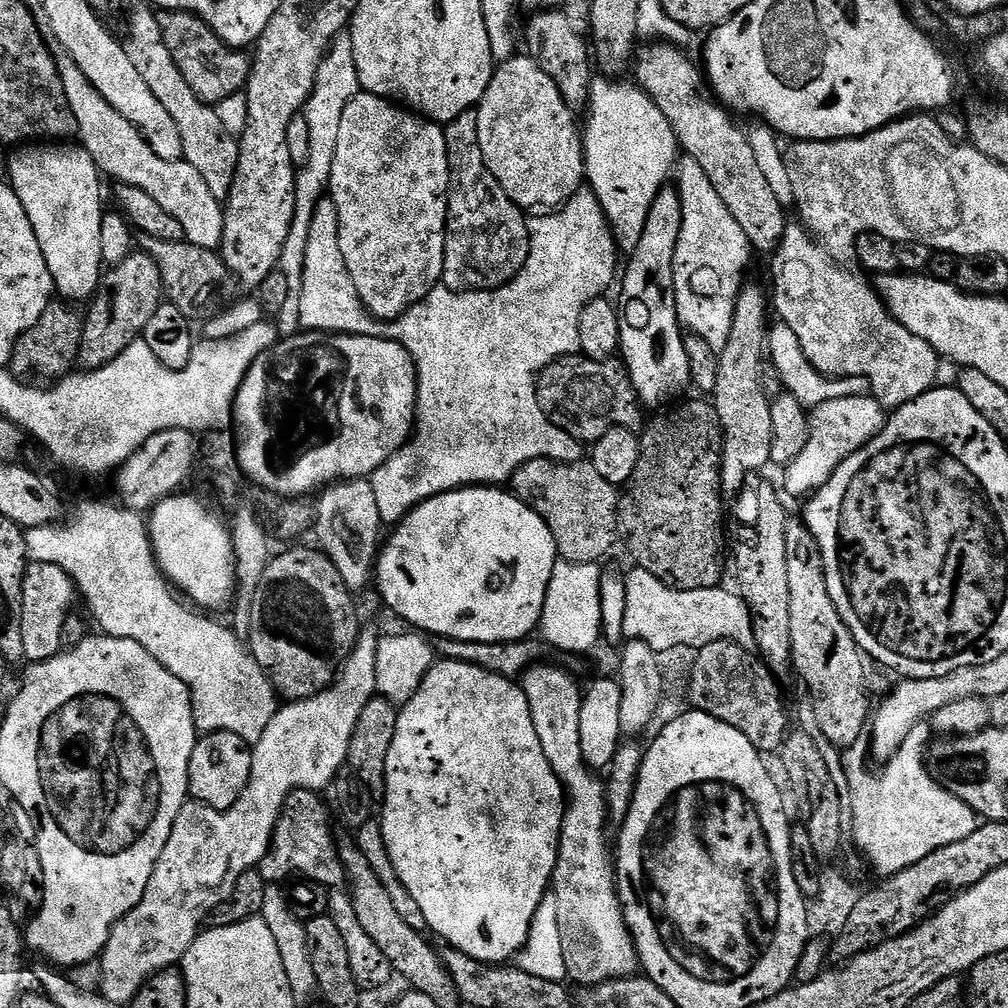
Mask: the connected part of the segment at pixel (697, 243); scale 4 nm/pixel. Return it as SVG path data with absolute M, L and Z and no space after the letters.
M692 164L688 172L680 176L678 191L682 202L682 234L678 238L678 250L674 254L674 290L676 291L676 309L681 325L689 333L700 335L720 353L730 338L730 326L734 322L734 306L740 297L740 289L746 283L744 271L754 257L752 243L742 234L742 226L734 222L734 214L726 210L726 202L718 198L718 190L710 186L710 178L702 170L702 166Z

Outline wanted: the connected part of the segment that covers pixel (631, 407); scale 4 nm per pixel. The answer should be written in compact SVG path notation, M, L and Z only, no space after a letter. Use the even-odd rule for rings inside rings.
M583 354L564 356L547 364L536 377L536 397L554 426L588 446L612 428L636 430L645 423L646 409L634 390L634 382L630 382L628 367L620 358L592 360Z

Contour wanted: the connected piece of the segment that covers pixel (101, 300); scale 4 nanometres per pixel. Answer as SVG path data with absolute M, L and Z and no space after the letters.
M133 251L120 264L113 265L110 269L107 269L101 277L96 295L93 296L89 303L89 306L91 306L88 312L85 311L84 314L83 336L79 346L77 363L85 371L92 371L108 365L126 346L132 344L133 341L143 335L146 323L154 318L155 311L163 304L164 295L164 283L158 271L157 263L142 251Z

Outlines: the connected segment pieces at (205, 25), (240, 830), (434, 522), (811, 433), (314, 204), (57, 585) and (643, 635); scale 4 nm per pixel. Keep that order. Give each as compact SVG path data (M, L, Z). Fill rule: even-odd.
M174 8L157 11L156 21L162 26L162 38L166 38L166 50L178 62L182 78L190 82L190 90L198 94L202 102L215 106L230 94L244 92L248 87L248 76L252 72L252 61L247 51L230 48L214 34L211 23L204 21L195 11L179 12Z
M365 627L344 667L340 669L335 680L322 692L305 700L293 700L285 703L274 714L270 726L266 726L266 734L252 748L252 773L250 782L244 793L225 812L214 810L205 804L189 802L182 806L178 818L174 818L174 830L170 830L170 838L166 842L166 850L162 850L162 858L152 871L150 882L132 912L128 912L112 928L110 938L103 952L98 957L100 965L99 995L110 1001L113 1006L131 1005L132 999L139 994L144 981L158 972L179 965L184 959L186 950L202 931L200 923L207 921L215 908L219 908L232 896L238 878L242 873L255 869L261 858L268 853L272 844L272 835L284 809L286 798L295 788L327 789L328 783L345 767L348 758L350 738L358 726L358 718L362 718L362 710L376 690L376 662L381 637L376 636L372 628Z
M473 486L443 492L412 509L399 524L391 529L391 532L392 537L389 540L387 537L376 561L374 584L375 587L380 587L380 596L384 599L385 606L390 611L397 612L408 623L408 626L424 634L433 632L433 637L436 638L445 636L451 640L465 640L466 642L514 642L531 637L539 629L542 610L546 602L546 590L550 586L554 566L558 563L556 543L554 534L550 534L550 526L546 521L534 509L512 495L511 491L500 486Z
M873 395L834 398L816 406L810 416L806 450L783 469L785 490L792 496L811 497L830 479L834 470L838 470L842 461L869 444L885 423L886 409Z
M341 34L332 41L331 48L322 58L318 66L318 78L314 82L314 90L310 94L308 103L304 105L302 113L310 126L310 150L307 160L296 173L296 189L294 190L294 220L290 222L290 232L286 234L286 242L282 245L279 268L286 274L286 286L290 289L286 293L286 302L280 312L275 313L274 323L277 337L294 336L301 331L300 315L302 314L302 278L306 275L306 246L310 242L310 225L314 219L314 210L318 210L318 202L322 202L329 195L330 174L334 170L334 150L338 150L338 130L342 126L342 110L346 110L348 103L356 97L362 89L358 82L358 66L354 66L354 46L351 35Z
M32 560L24 572L22 582L22 606L20 607L20 652L32 664L40 664L43 660L57 655L61 651L62 626L73 611L72 603L78 600L76 583L62 570L62 566L54 566L50 562Z
M633 567L630 570L625 573L625 639L644 641L655 652L681 644L699 650L710 642L720 640L734 641L748 651L755 649L752 616L739 593L712 588L716 586L690 586L687 587L690 589L684 590L685 587L666 584L641 568Z

